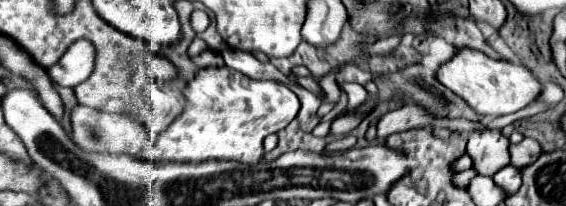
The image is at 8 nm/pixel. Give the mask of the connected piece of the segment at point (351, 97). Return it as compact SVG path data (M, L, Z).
M343 83L341 89L347 93L347 109L351 109L351 107L355 109L355 107L359 107L367 99L365 87L361 87L357 83Z

